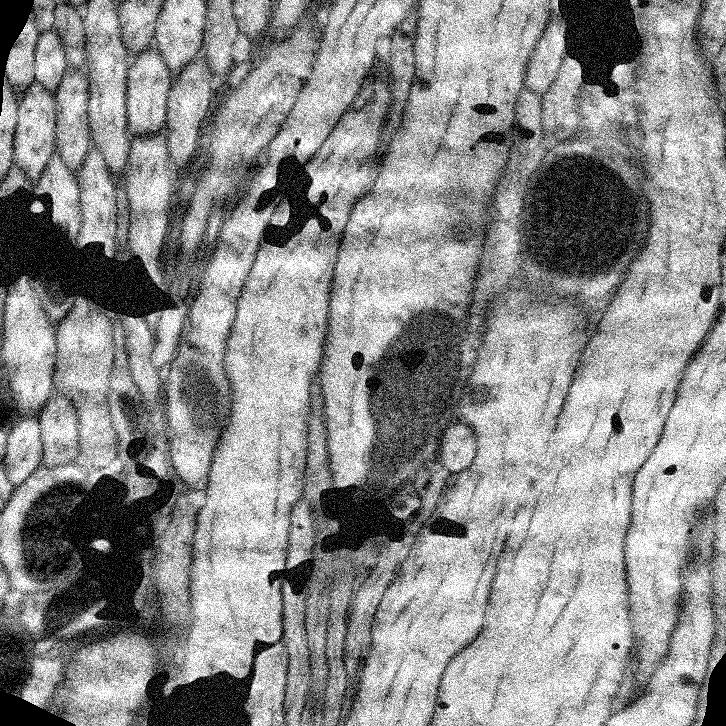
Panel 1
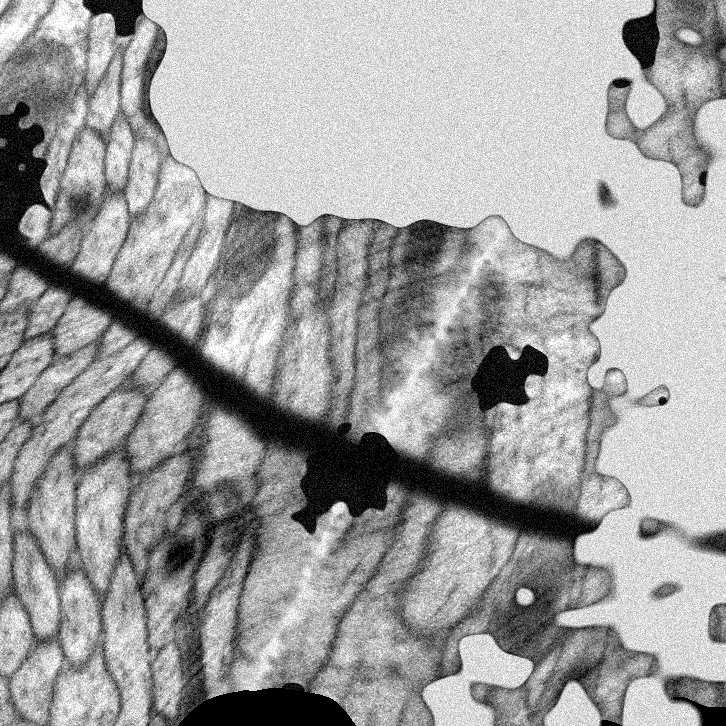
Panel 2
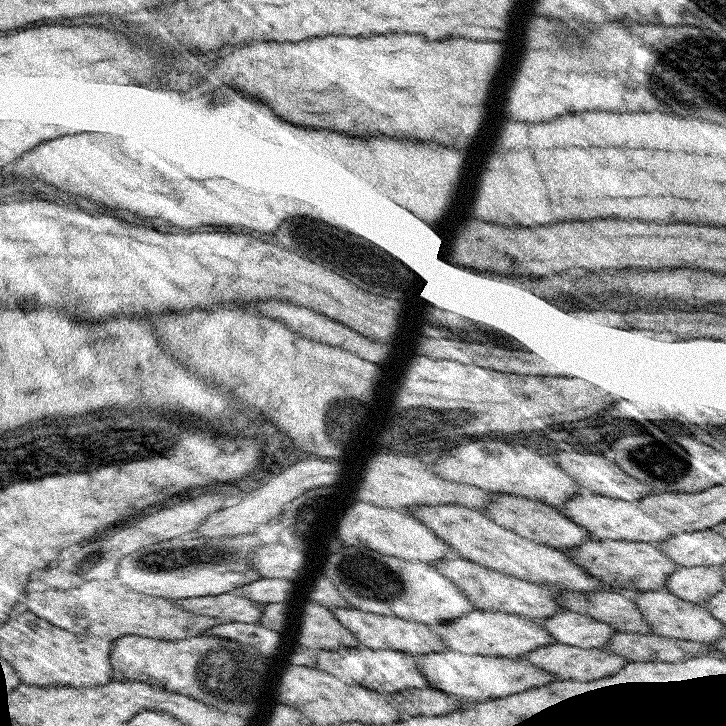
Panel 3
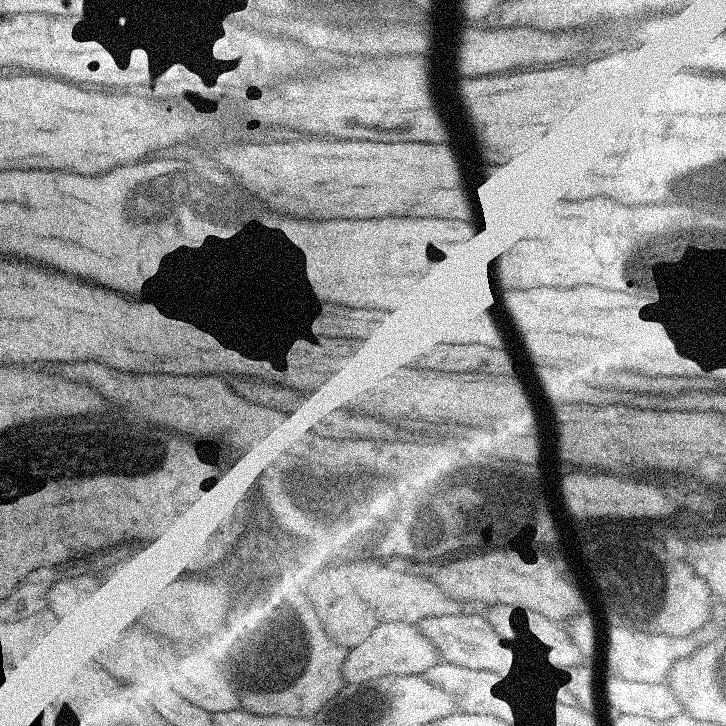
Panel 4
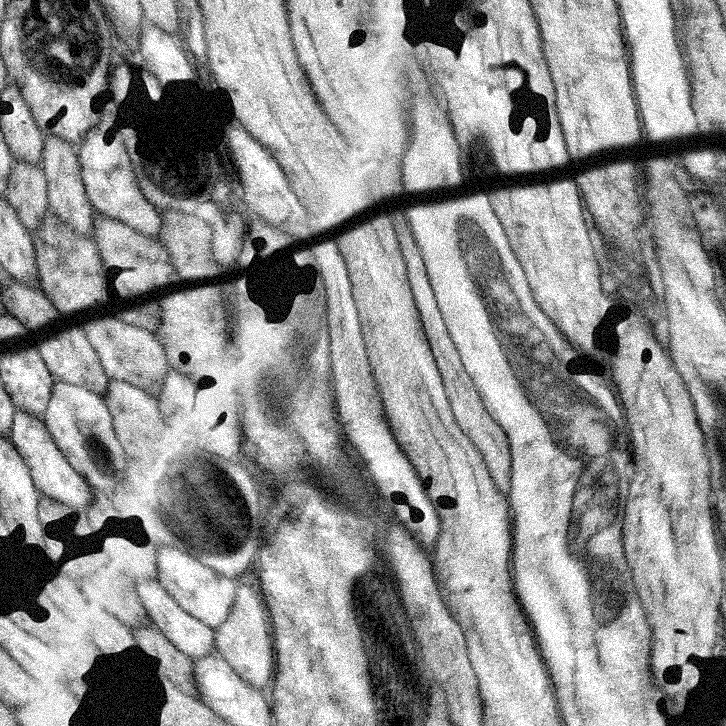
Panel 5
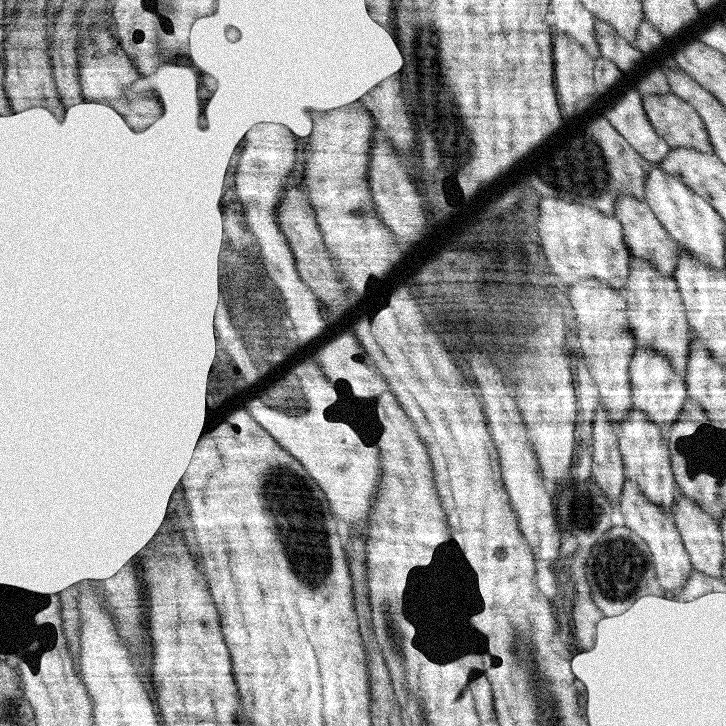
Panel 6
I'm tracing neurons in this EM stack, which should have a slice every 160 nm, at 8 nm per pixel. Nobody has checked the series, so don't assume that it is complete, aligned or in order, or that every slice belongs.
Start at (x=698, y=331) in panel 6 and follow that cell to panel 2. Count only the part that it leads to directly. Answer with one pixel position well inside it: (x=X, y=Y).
(x=65, y=368)

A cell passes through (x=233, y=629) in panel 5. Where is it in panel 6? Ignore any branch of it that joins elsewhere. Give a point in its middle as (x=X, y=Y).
(x=573, y=72)

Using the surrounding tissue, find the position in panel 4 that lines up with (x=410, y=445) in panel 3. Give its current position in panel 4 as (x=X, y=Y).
(x=439, y=555)

